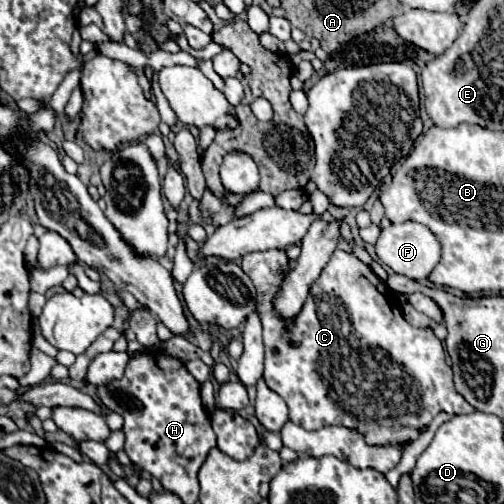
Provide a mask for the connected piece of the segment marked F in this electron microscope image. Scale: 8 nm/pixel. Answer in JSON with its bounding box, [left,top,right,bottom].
[375,221,441,281]

